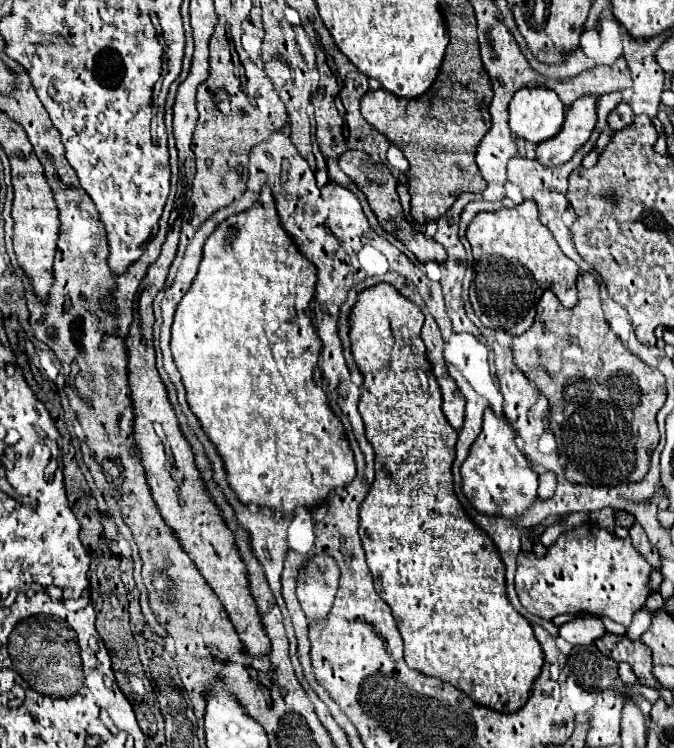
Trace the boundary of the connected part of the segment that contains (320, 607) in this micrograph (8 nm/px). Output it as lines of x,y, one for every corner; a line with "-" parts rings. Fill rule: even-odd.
326,554
312,556
300,570
296,594
310,624
328,622
328,610
338,590
338,578
340,568
336,560

